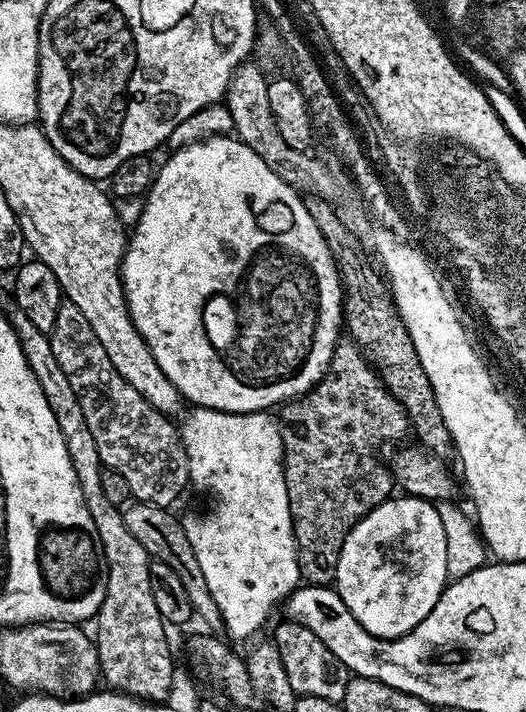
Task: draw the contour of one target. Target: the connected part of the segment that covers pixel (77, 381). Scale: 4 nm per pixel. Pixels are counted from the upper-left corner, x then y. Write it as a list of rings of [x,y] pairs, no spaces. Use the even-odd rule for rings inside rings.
[[[61,302],[58,306],[58,318],[54,318],[54,326],[50,333],[52,349],[54,350],[54,358],[58,358],[58,366],[62,366],[66,378],[70,381],[70,387],[74,389],[74,395],[78,398],[78,406],[82,406],[82,414],[86,417],[86,426],[90,426],[90,434],[94,434],[94,442],[98,445],[98,454],[100,455],[100,463],[104,465],[109,472],[117,472],[122,474],[122,478],[126,478],[133,497],[141,504],[156,504],[160,508],[171,509],[172,503],[179,498],[184,492],[184,487],[189,487],[188,479],[188,455],[184,449],[184,441],[180,439],[180,429],[173,423],[169,417],[160,413],[157,408],[150,406],[150,402],[146,402],[146,398],[142,398],[142,394],[138,394],[138,390],[134,390],[130,386],[130,382],[126,382],[126,378],[122,378],[122,374],[118,374],[118,370],[114,370],[114,366],[110,362],[109,356],[106,355],[106,349],[102,347],[102,342],[98,342],[98,334],[94,334],[94,329],[90,327],[90,322],[82,314],[82,310],[78,310],[78,306],[67,302]]]

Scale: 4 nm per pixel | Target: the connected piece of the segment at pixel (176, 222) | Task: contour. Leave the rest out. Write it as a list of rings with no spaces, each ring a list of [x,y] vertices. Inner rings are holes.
[[[231,135],[210,136],[208,139],[200,140],[196,144],[187,145],[185,148],[177,148],[171,153],[172,157],[163,165],[159,165],[156,173],[156,179],[152,182],[152,187],[146,193],[144,209],[134,225],[136,232],[127,237],[124,250],[124,261],[120,264],[120,281],[124,284],[124,297],[130,310],[130,318],[142,334],[146,346],[150,346],[150,354],[154,354],[154,362],[162,366],[162,374],[174,382],[174,386],[179,390],[181,397],[185,401],[189,400],[189,405],[198,408],[213,408],[223,412],[262,412],[275,409],[289,400],[295,400],[296,397],[309,392],[321,378],[327,374],[328,367],[332,361],[332,355],[337,344],[341,343],[342,321],[344,319],[344,287],[340,282],[339,270],[337,270],[334,258],[331,256],[330,247],[326,244],[326,239],[322,232],[315,225],[314,218],[310,216],[304,205],[305,197],[300,192],[291,188],[286,182],[274,174],[269,166],[240,139],[233,138]],[[214,298],[226,298],[230,306],[274,306],[274,308],[290,308],[290,318],[298,324],[294,324],[292,336],[286,344],[288,358],[298,360],[306,346],[314,346],[314,360],[308,366],[296,368],[296,370],[286,370],[282,374],[272,374],[272,376],[262,376],[262,378],[244,378],[232,370],[232,366],[226,360],[226,352],[222,346],[214,346],[212,338],[208,336],[206,330],[206,318],[204,310]]]

